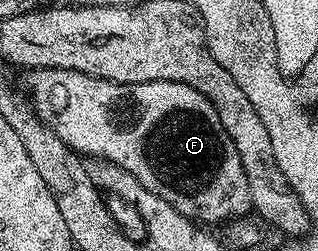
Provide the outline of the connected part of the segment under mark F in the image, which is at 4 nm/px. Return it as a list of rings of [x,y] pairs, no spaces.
[[[41,68],[27,71],[23,89],[32,102],[34,112],[70,149],[81,156],[103,158],[126,168],[138,184],[150,188],[154,196],[162,196],[182,216],[197,224],[227,223],[252,210],[250,184],[246,184],[246,168],[234,148],[234,140],[222,128],[218,112],[202,92],[174,80],[150,80],[142,84],[126,84],[95,78],[86,72]]]

